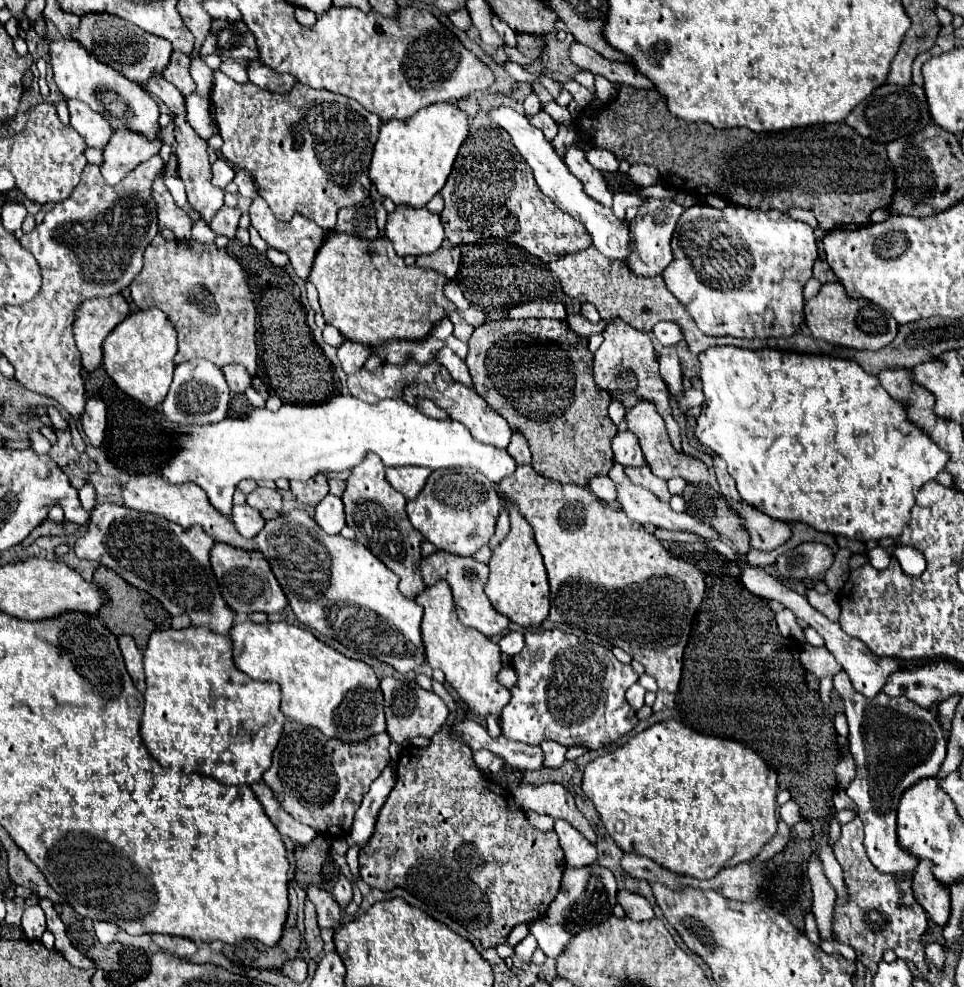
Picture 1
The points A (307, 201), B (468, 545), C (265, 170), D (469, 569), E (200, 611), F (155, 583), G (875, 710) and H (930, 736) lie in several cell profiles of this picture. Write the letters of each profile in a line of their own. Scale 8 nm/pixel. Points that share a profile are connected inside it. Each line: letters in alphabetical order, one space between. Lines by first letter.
A C
B
D
E F
G H

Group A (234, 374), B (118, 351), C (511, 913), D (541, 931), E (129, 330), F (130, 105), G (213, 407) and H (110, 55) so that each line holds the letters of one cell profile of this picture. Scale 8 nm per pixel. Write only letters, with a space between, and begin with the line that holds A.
A
B E
C
D
F
G
H

